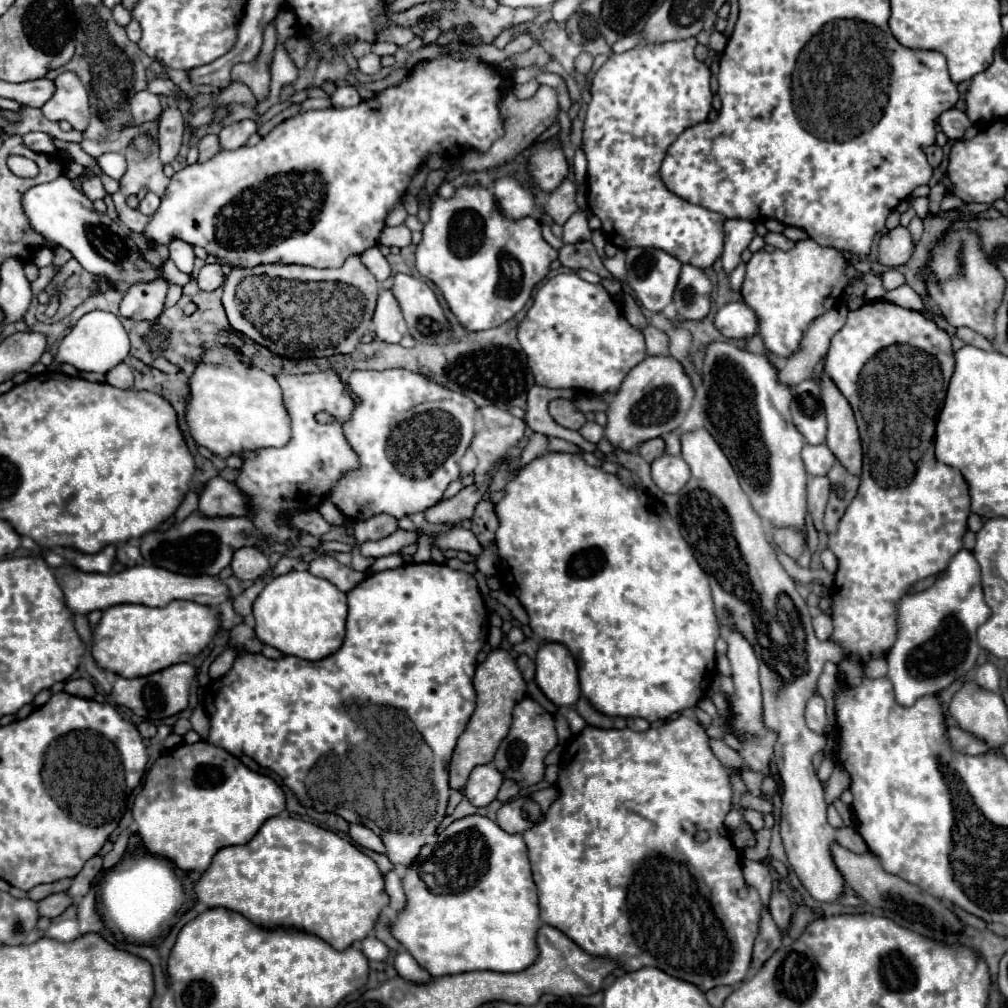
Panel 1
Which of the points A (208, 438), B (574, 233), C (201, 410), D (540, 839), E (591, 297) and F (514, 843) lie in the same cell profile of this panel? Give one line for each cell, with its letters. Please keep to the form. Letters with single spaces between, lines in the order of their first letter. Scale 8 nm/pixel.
A C
B
D
E
F

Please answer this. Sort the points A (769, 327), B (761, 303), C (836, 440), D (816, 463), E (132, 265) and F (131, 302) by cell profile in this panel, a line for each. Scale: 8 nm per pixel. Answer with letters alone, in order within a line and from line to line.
A B
C
D
E
F

